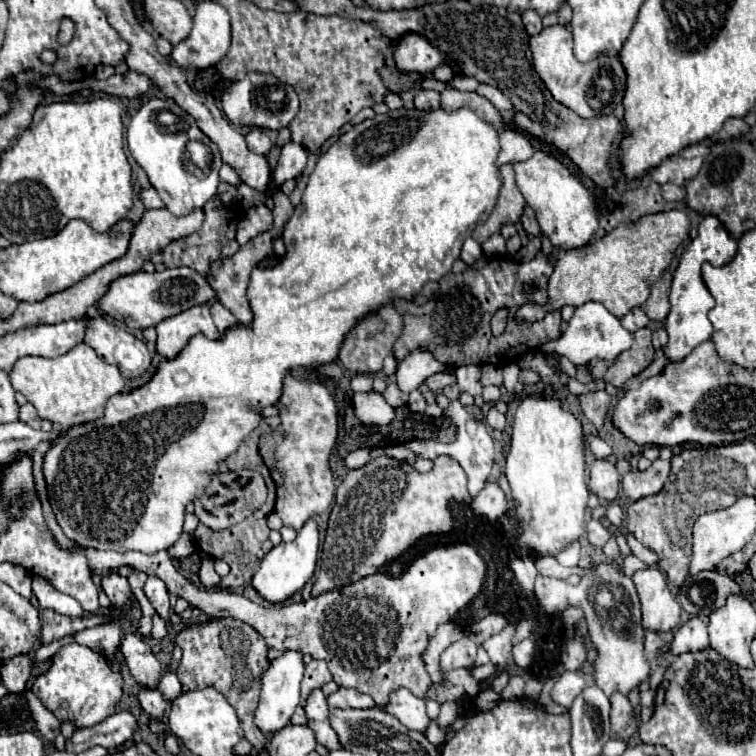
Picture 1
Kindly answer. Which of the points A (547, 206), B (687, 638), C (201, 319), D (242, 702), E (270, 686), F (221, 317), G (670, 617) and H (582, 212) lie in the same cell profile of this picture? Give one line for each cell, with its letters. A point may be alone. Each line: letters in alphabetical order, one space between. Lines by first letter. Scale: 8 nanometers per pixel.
A H
B
C
D
E
F
G

